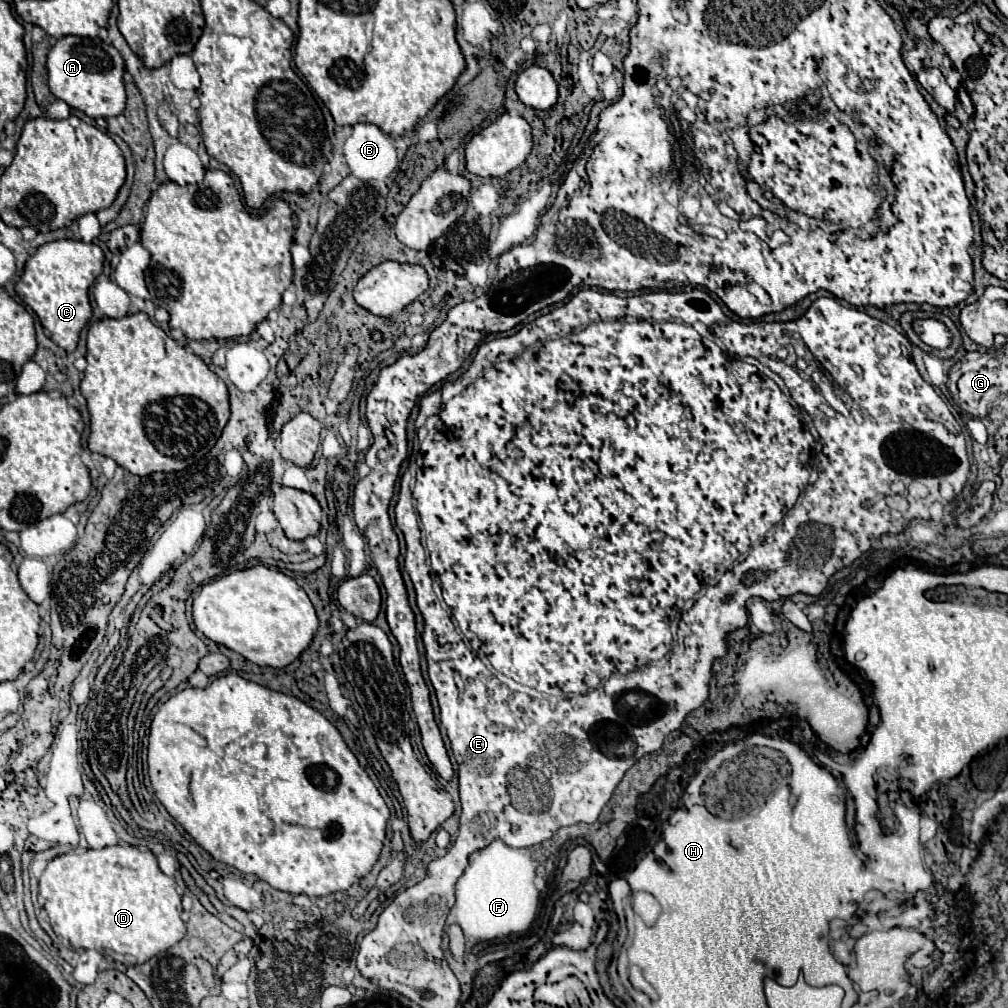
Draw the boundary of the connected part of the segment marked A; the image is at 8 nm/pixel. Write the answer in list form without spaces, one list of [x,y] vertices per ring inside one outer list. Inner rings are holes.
[[[64,36],[50,48],[48,60],[48,86],[50,92],[64,100],[70,108],[82,110],[90,118],[108,118],[124,112],[126,88],[124,88],[124,60],[120,52],[100,38]]]

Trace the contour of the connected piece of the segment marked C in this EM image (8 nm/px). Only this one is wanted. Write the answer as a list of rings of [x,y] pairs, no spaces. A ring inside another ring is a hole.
[[[56,240],[40,246],[24,266],[24,274],[16,282],[18,296],[36,312],[50,338],[64,350],[72,352],[78,346],[82,328],[92,316],[88,290],[102,274],[104,252],[96,244],[80,240]]]

